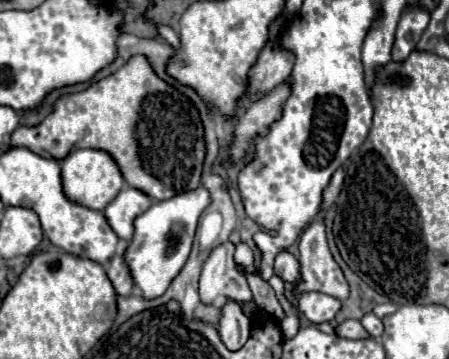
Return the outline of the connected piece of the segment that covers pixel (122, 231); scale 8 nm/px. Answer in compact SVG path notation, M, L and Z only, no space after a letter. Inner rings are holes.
M124 185L122 191L118 193L118 197L110 205L106 205L104 217L120 239L130 241L134 235L134 231L132 231L134 219L138 215L142 215L150 205L152 205L152 199L148 195L144 195L142 191L138 191L134 187Z

